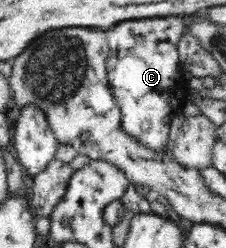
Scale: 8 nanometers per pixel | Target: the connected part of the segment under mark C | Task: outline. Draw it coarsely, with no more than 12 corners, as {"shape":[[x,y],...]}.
{"shape":[[181,16],[107,30],[126,132],[167,151],[188,90]]}

